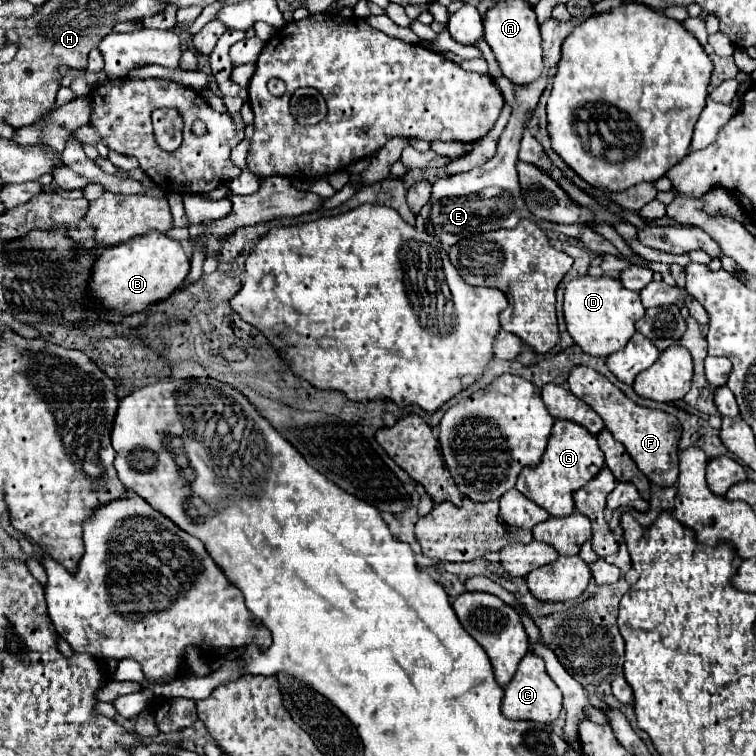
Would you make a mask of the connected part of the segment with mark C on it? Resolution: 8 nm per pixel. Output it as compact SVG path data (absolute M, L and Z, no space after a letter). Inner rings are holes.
M528 653L520 661L514 679L504 689L502 713L508 719L516 719L516 721L530 719L530 721L538 721L538 723L552 723L560 715L560 709L562 709L562 693L558 693L558 687L554 685L554 681L550 681L550 677L544 669L544 661L540 657L534 657L532 653Z

